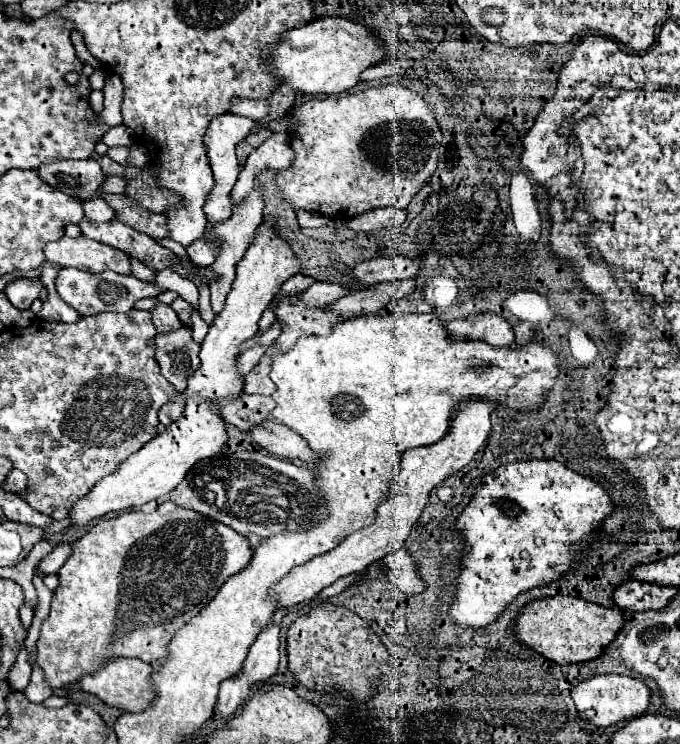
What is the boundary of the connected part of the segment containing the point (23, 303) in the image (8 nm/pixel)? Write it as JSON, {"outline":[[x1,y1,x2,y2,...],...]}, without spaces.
{"outline":[[22,278,22,280,10,282,4,292,12,302,12,306,16,306,18,310,28,310,30,304,40,296,42,288,44,284,38,278]]}

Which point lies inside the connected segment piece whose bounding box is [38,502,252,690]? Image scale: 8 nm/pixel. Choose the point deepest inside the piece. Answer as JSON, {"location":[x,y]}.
{"location":[97,614]}

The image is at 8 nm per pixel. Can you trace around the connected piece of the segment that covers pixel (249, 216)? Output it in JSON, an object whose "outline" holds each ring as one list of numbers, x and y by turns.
{"outline":[[254,180,254,188,250,190,250,194,244,198,240,206,234,207,232,218,230,218,228,222,222,222,222,224,212,232,214,236,218,236,218,238,224,240,224,246,220,248,220,254,218,254,216,262,210,266,210,268,214,270,214,274,220,276,218,280,214,280,214,282,210,284,210,292,212,292,212,310,214,310,214,314,220,314,220,310,224,310,224,300,226,300,226,296,228,296,228,292,230,292,230,284,232,284,232,280,234,280,236,264,238,264,238,260,244,256,248,244,250,244,252,238,254,238,254,232,256,232,260,220,264,218,264,214,262,214,264,206,266,206,266,204,264,204,264,200,262,200,260,184,258,184,258,180]]}

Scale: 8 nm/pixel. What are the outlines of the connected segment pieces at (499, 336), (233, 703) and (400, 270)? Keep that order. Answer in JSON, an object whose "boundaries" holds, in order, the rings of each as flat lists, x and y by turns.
{"boundaries":[[[474,312,466,318,452,320,448,330,458,338,472,338,472,340,486,340,492,346,512,346,514,344,514,330,512,326,496,312]],[[274,624,272,626,266,626,258,634,256,642,250,646,248,656,246,656,246,660,242,664,242,670,220,684,220,692,218,692,218,700,216,700,216,708,214,708,214,716,216,718,230,718,250,698,250,692,252,692,252,688,256,684,266,682,270,676,274,676,278,672,278,662,280,662,280,652,278,652,280,640,278,640,278,632,280,632,278,626,274,626]],[[392,256,392,258,372,258,354,268,354,274,366,284,378,284,378,282,390,282,390,280,404,280,414,278,418,270,422,268,422,262,418,258,408,256]]]}

